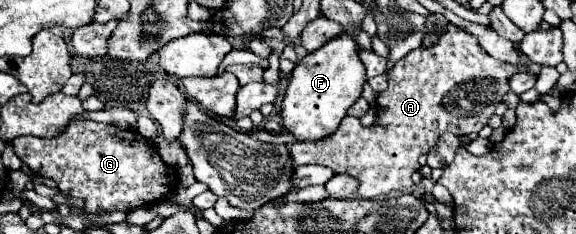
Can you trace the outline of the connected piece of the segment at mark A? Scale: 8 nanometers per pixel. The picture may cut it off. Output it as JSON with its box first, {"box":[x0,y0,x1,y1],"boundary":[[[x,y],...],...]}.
{"box":[289,25,523,199],"boundary":[[[447,25],[447,31],[439,37],[439,41],[433,47],[425,47],[419,51],[411,51],[403,61],[399,61],[388,74],[388,87],[377,95],[377,121],[371,127],[363,127],[359,119],[345,117],[341,121],[341,127],[323,141],[317,143],[293,143],[289,153],[293,155],[293,161],[299,165],[325,165],[335,169],[337,173],[347,173],[359,179],[359,197],[363,199],[377,199],[381,195],[387,195],[391,191],[409,189],[413,185],[411,175],[419,169],[417,159],[427,153],[441,133],[453,133],[453,135],[469,135],[479,133],[489,117],[495,113],[495,107],[501,103],[503,95],[509,91],[509,75],[523,71],[521,67],[513,67],[509,63],[497,61],[491,55],[487,55],[477,39],[455,25]]]}

